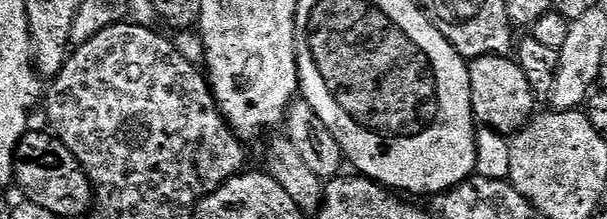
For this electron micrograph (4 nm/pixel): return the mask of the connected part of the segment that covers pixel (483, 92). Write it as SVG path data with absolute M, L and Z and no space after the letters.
M506 55L474 57L468 65L468 72L471 109L478 123L494 129L495 132L511 136L530 121L535 112L533 108L537 103L537 97L518 61Z

